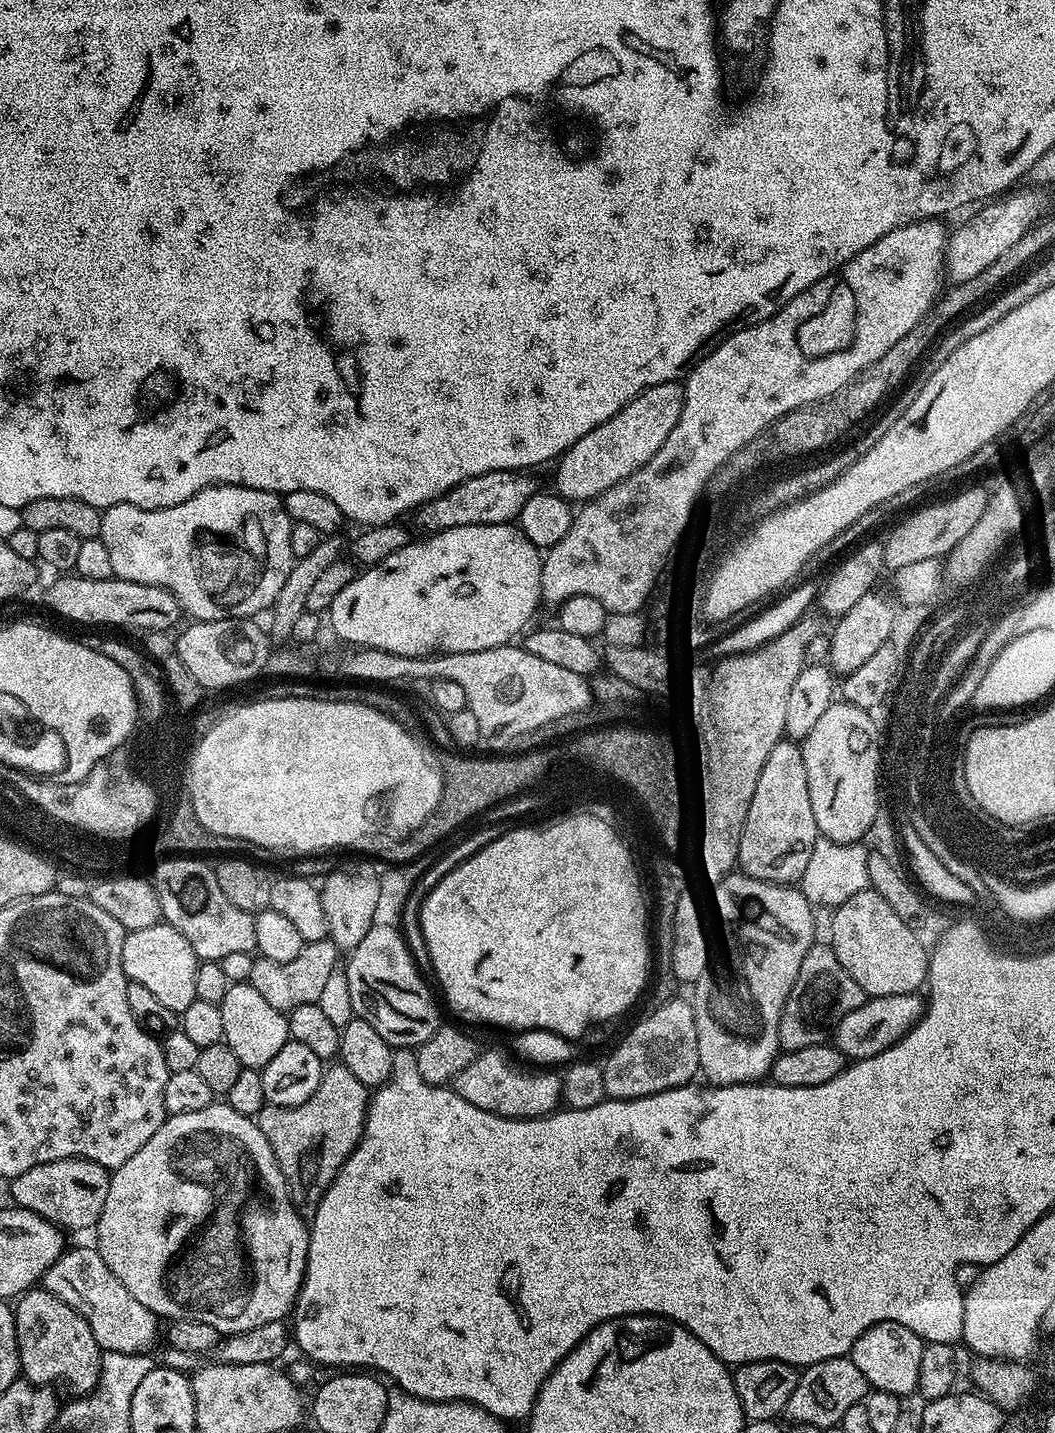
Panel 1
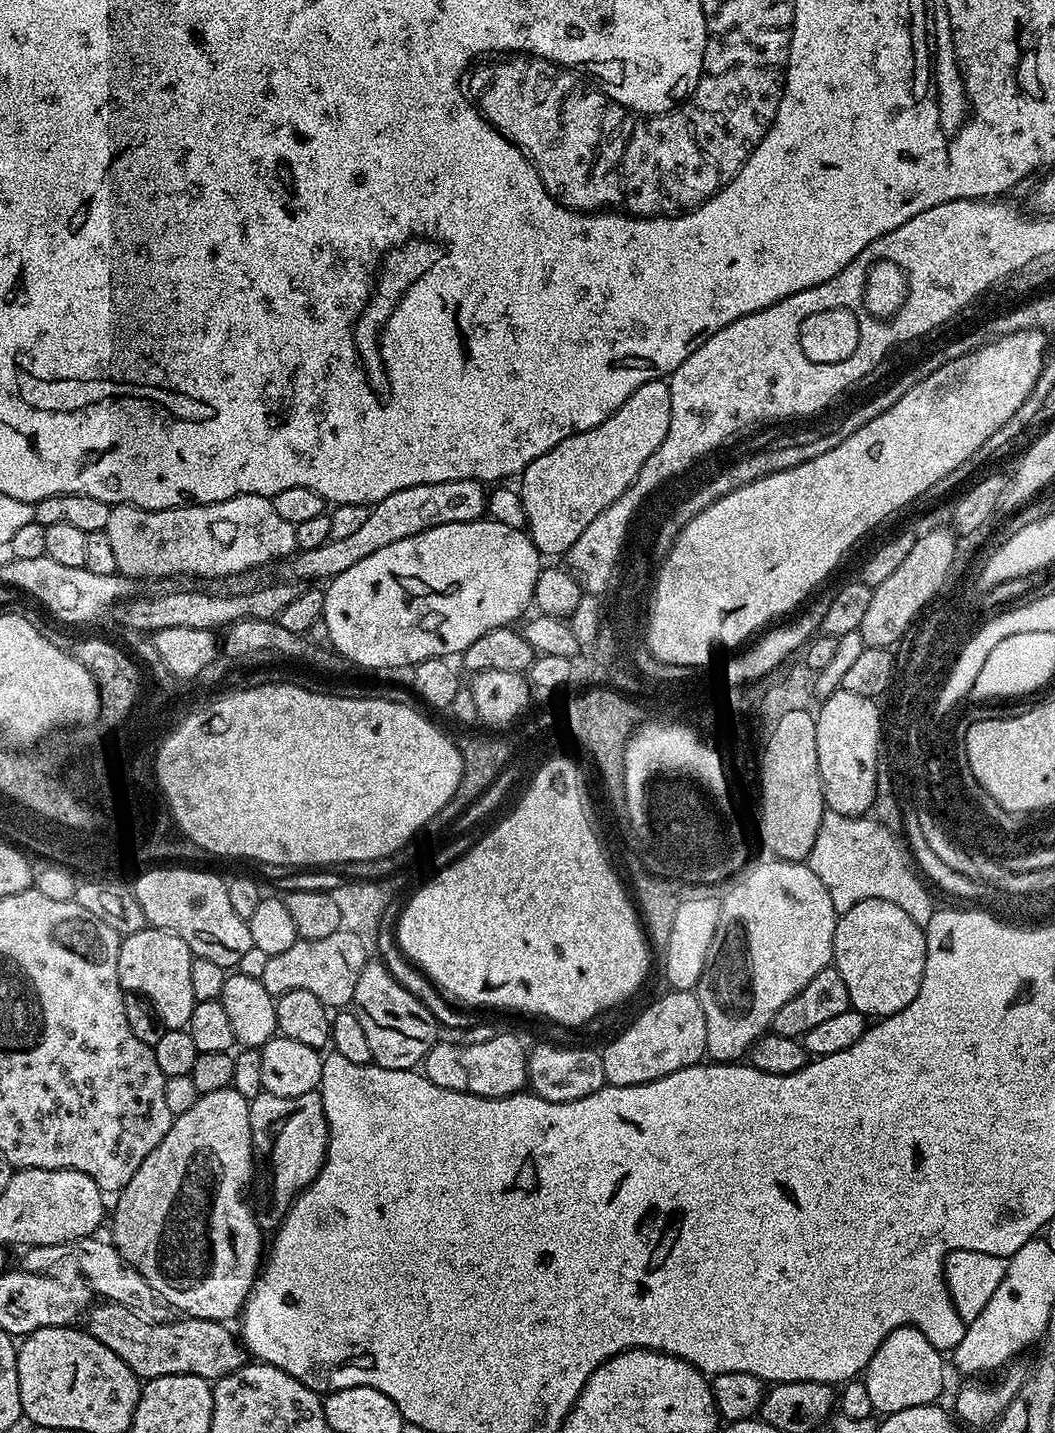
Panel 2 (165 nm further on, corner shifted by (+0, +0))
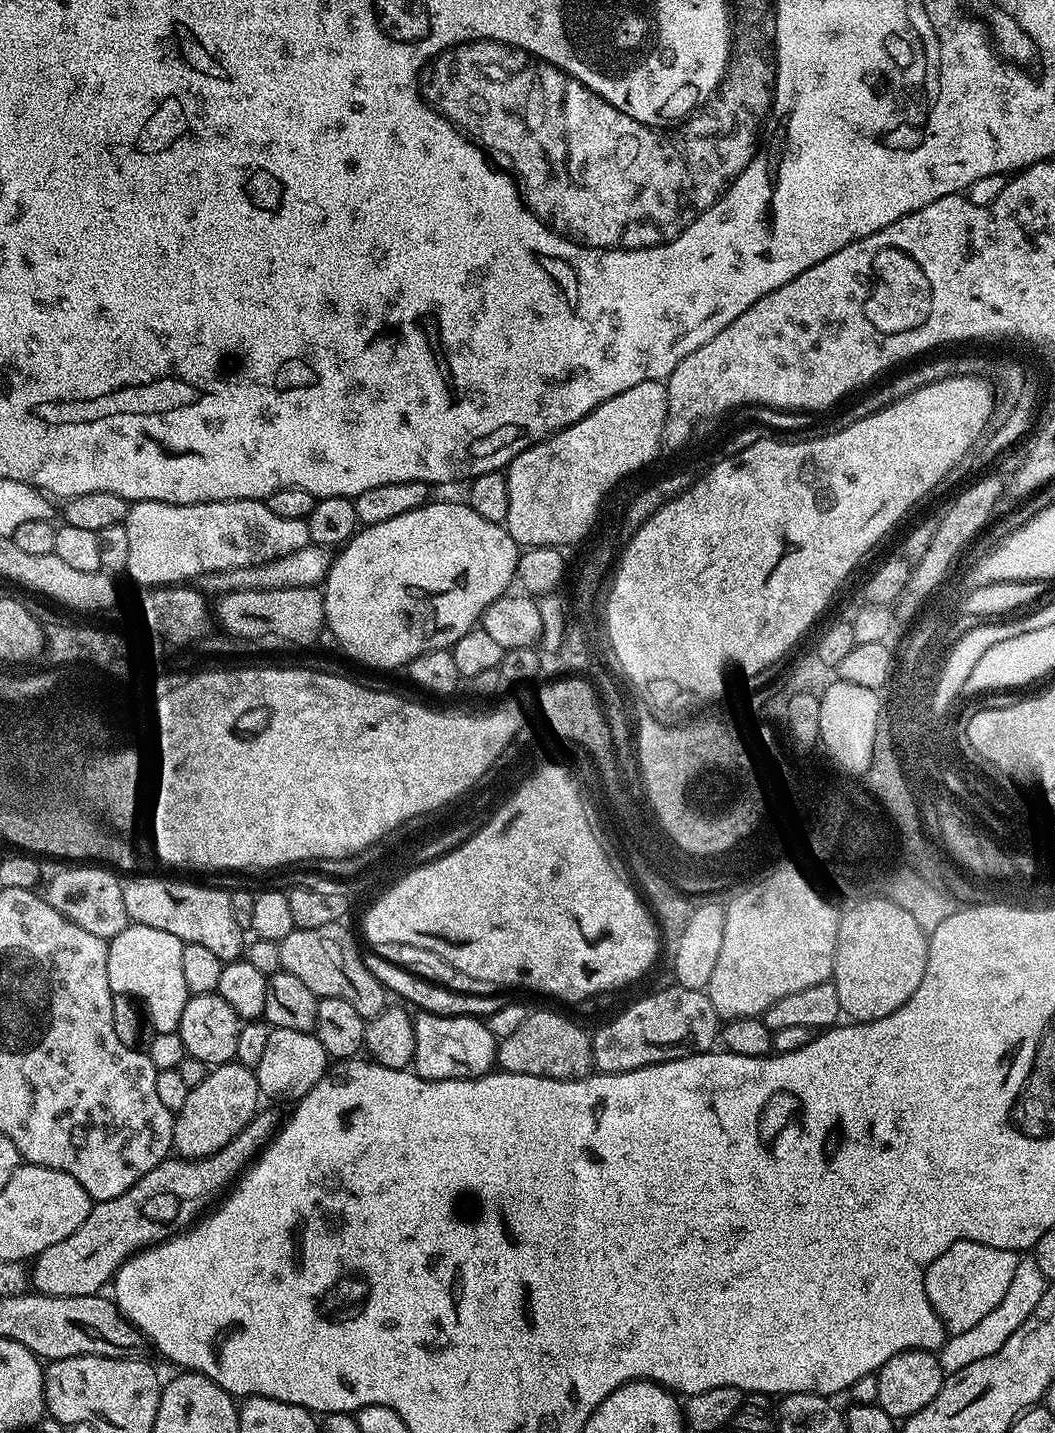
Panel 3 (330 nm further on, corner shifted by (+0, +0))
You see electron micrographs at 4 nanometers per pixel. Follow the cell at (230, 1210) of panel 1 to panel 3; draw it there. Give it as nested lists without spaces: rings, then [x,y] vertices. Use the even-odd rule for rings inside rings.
[[[235,1062],[215,1065],[205,1080],[188,1089],[182,1110],[175,1113],[173,1149],[190,1160],[201,1161],[206,1156],[213,1156],[256,1117],[261,1107],[260,1100],[262,1093],[253,1069]]]

